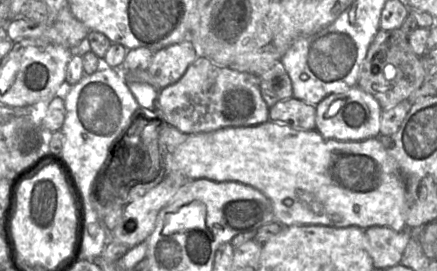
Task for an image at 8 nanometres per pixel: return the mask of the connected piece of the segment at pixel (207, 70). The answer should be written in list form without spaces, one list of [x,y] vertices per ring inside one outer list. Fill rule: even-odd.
[[[203,56],[197,57],[176,83],[161,89],[157,99],[157,110],[162,116],[163,124],[166,122],[187,135],[212,132],[226,127],[259,125],[270,120],[269,109],[261,95],[258,76],[220,67]]]

